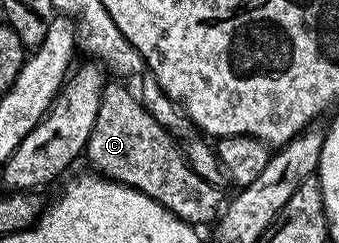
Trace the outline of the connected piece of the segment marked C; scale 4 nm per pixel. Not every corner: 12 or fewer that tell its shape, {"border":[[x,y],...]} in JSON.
{"border":[[106,82],[94,172],[212,224],[222,188],[125,88]]}

